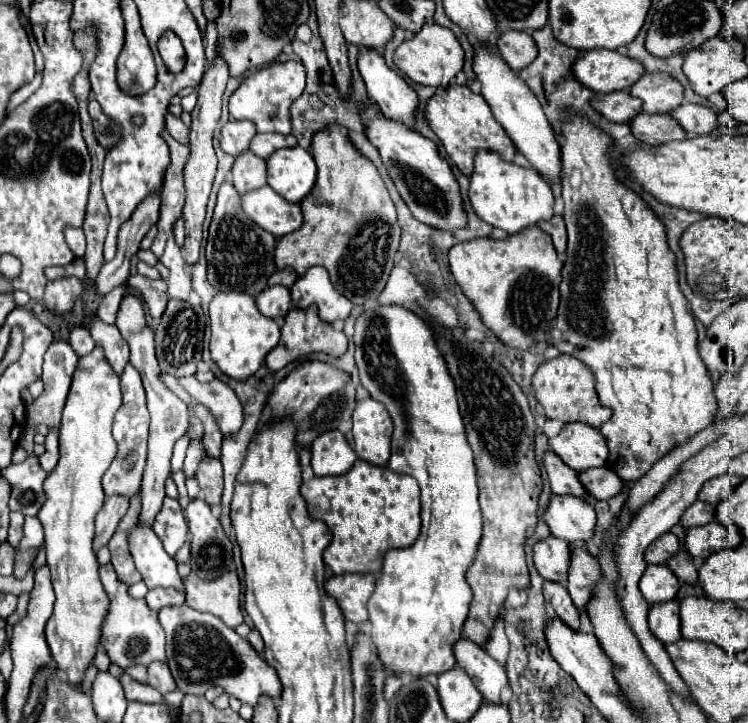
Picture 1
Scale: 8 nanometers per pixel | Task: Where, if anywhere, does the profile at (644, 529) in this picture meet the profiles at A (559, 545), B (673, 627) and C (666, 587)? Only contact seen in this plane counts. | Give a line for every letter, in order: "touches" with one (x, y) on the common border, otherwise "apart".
A: apart
B: touches (650, 629)
C: touches (640, 589)

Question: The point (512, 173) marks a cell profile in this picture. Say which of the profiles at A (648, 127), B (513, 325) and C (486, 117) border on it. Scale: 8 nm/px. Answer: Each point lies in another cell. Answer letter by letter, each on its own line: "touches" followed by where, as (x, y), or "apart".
A: apart
B: touches (523, 229)
C: touches (490, 150)

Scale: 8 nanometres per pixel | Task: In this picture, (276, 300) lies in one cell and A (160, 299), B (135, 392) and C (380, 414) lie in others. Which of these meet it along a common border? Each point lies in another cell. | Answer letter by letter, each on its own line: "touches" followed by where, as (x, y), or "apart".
A: apart
B: apart
C: apart

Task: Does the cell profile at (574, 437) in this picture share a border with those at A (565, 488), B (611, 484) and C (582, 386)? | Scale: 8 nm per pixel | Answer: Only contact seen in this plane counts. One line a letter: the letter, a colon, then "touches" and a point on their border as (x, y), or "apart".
A: touches (562, 461)
B: touches (592, 468)
C: touches (582, 422)

